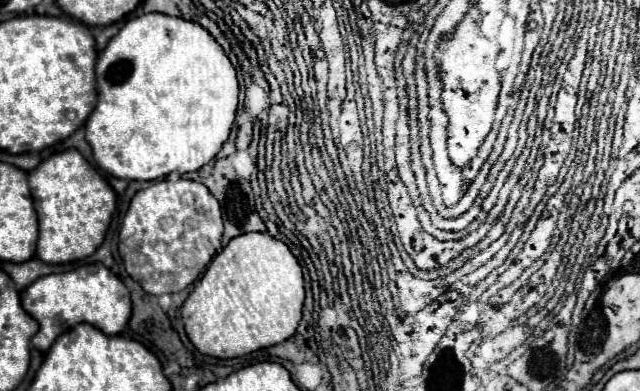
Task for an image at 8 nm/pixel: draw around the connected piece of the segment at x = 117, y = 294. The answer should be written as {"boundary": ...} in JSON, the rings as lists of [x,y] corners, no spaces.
{"boundary":[[[89,263],[89,265],[83,265],[83,267],[77,267],[73,271],[67,271],[67,273],[57,273],[57,275],[45,275],[45,277],[39,277],[33,285],[29,285],[23,293],[21,293],[21,303],[23,303],[23,309],[39,323],[39,331],[37,335],[33,335],[31,343],[37,351],[47,351],[53,341],[67,329],[71,329],[73,325],[77,323],[89,323],[93,327],[97,327],[99,331],[103,331],[105,335],[119,335],[129,317],[131,317],[131,299],[129,299],[129,291],[127,287],[123,285],[123,281],[113,275],[105,265],[101,263]]]}

